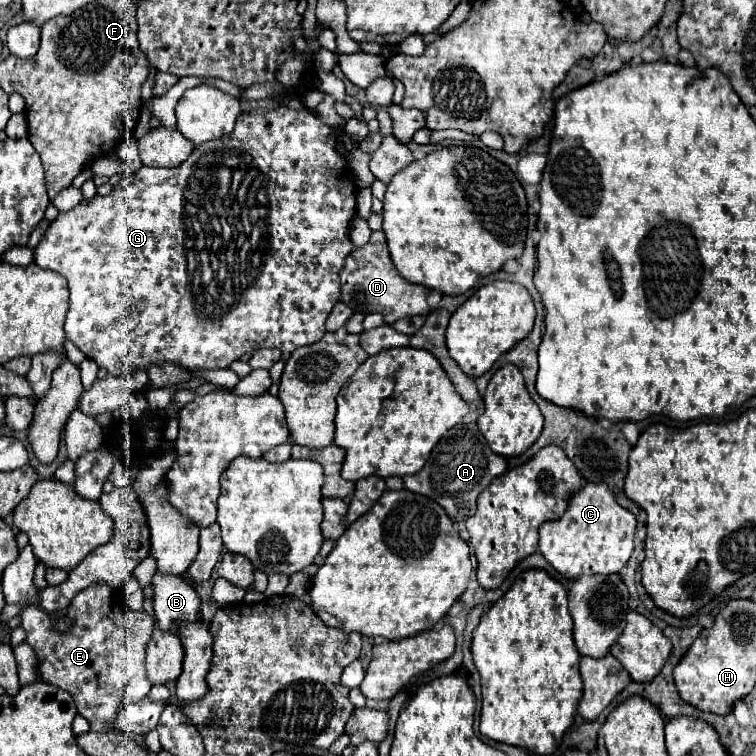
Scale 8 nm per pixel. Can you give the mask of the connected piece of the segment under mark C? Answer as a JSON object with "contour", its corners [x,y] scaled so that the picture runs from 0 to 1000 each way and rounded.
{"contour":[[[774,639],[774,644],[755,657],[747,681],[739,689],[726,689],[713,700],[713,729],[747,766],[811,761],[829,747],[837,731],[840,692],[837,679],[813,663],[803,642]]]}

